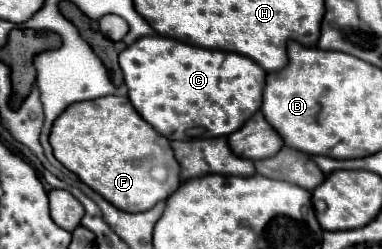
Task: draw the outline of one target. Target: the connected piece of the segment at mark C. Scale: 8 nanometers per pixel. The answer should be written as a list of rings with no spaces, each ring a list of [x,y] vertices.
[[[163,35],[137,39],[119,55],[119,65],[137,113],[169,139],[189,139],[191,127],[203,127],[211,137],[231,135],[259,111],[267,75],[245,55],[211,51]]]

